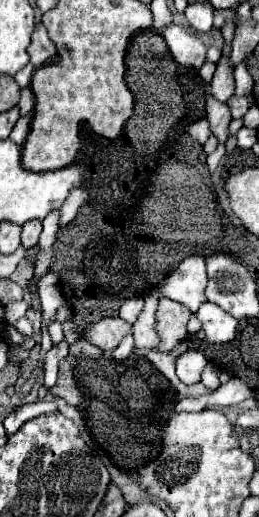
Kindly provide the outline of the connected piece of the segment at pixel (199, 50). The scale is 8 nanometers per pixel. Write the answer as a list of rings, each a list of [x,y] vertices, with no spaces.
[[[169,24],[169,26],[163,26],[161,36],[165,38],[173,58],[179,64],[199,68],[205,62],[207,48],[201,44],[201,40],[195,34],[189,34],[187,30],[183,30],[177,24]]]

